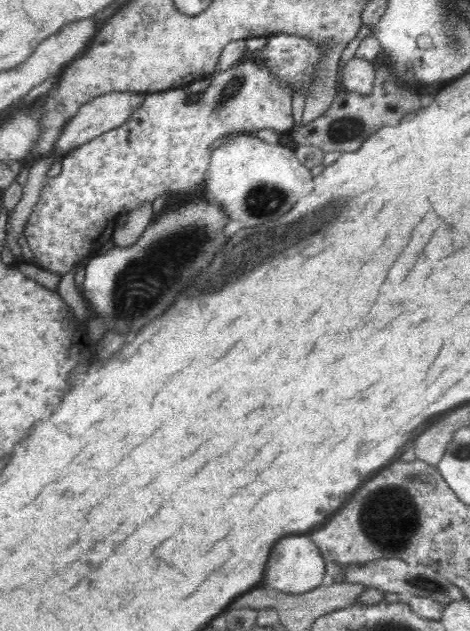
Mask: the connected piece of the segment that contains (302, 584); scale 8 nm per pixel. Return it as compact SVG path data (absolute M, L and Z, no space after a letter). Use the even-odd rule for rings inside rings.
M307 535L283 537L271 551L265 573L267 585L286 594L300 594L325 583L325 564L319 547Z

